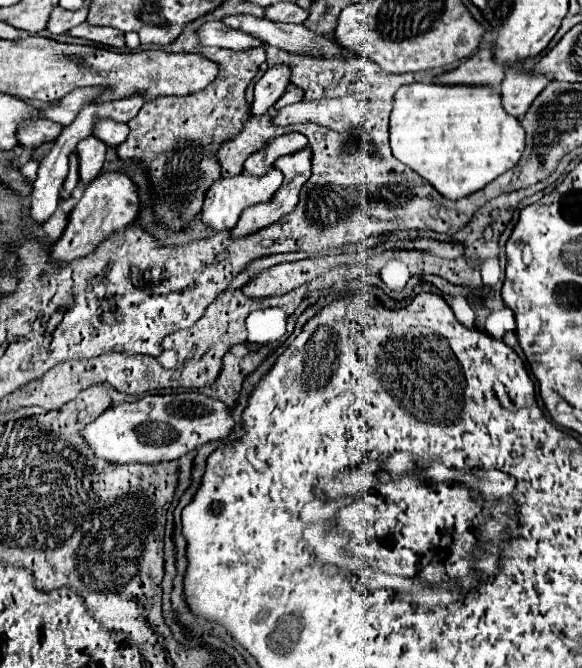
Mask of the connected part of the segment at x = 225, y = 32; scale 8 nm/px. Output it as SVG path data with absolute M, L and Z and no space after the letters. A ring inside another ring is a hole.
M205 22L199 30L199 40L207 48L229 48L229 50L251 50L263 46L263 40L247 32L235 30L223 22Z

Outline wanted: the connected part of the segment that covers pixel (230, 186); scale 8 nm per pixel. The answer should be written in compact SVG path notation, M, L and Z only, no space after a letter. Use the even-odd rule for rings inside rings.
M273 168L273 172L269 172L269 176L261 176L261 178L249 176L247 172L233 176L233 178L221 178L221 180L217 180L217 184L213 184L213 188L209 188L209 192L205 196L201 222L213 232L233 230L241 212L249 206L273 200L273 196L281 188L281 182L283 182L283 176L281 176L281 170L277 170L277 168Z

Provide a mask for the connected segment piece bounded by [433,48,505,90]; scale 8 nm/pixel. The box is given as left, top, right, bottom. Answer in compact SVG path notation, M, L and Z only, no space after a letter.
M483 48L483 50L477 50L465 62L461 62L455 70L435 76L433 82L441 84L441 86L455 86L455 84L489 86L489 88L497 90L503 82L503 76L505 76L503 64L497 64L493 60L491 48Z

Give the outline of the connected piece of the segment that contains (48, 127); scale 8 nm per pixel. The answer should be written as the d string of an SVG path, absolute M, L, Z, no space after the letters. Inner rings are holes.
M27 120L21 126L21 132L17 136L19 136L21 146L39 148L45 142L55 142L61 136L61 130L63 126L51 120Z

